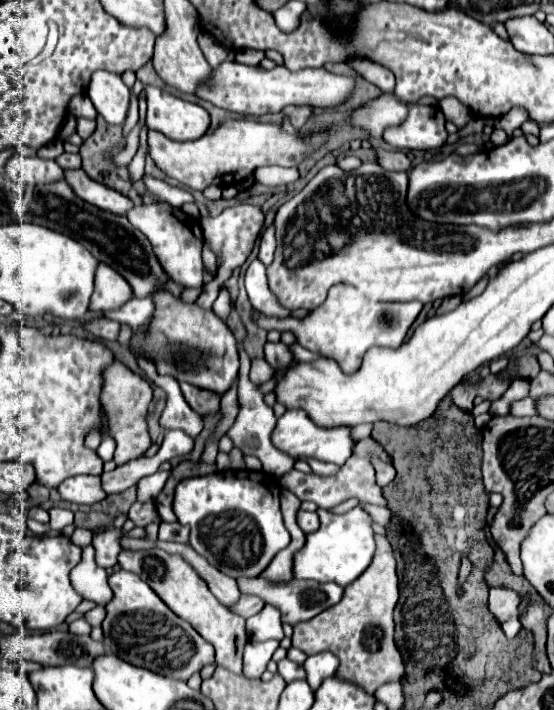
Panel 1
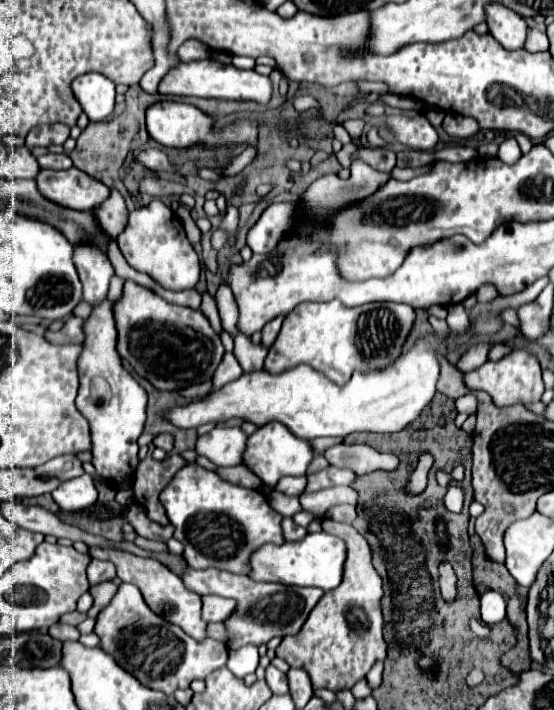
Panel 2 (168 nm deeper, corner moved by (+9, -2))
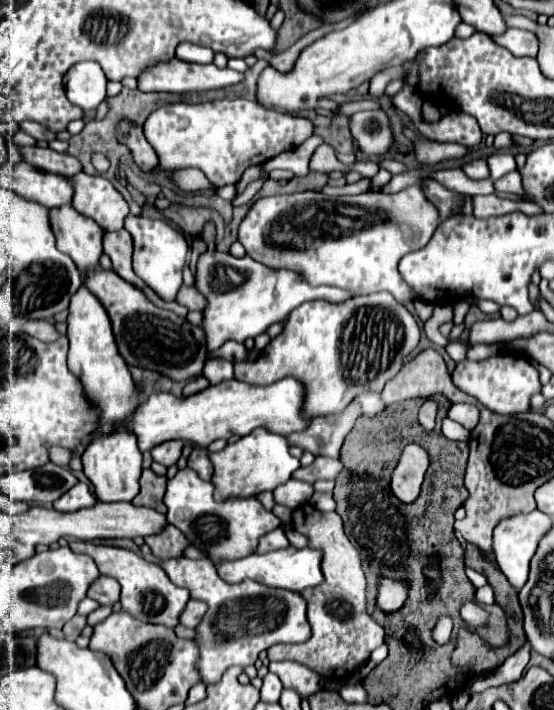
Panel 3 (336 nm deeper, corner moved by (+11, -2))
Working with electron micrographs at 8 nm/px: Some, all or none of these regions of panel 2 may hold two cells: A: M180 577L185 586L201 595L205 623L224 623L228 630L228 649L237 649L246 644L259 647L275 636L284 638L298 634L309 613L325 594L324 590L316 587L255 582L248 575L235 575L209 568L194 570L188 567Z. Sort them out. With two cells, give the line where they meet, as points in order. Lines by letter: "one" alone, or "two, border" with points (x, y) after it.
A: two, border (201, 596), (206, 594), (226, 596), (231, 597), (237, 603), (234, 612), (224, 622)

